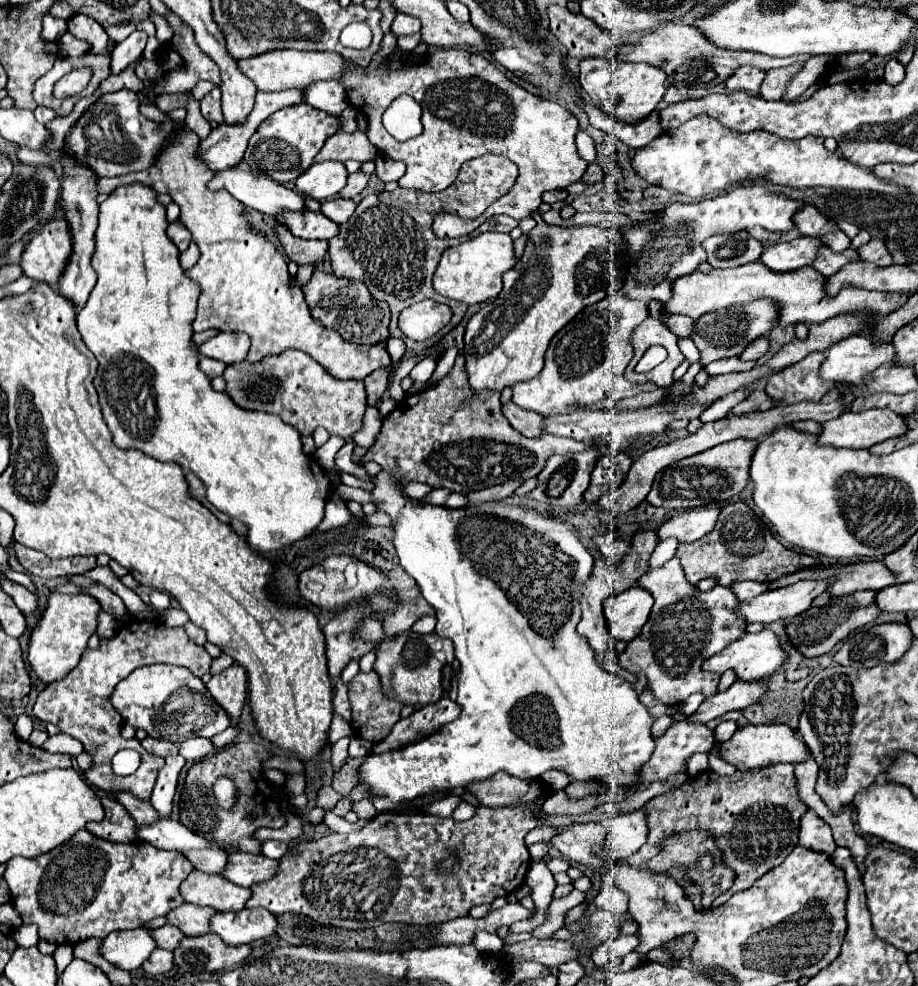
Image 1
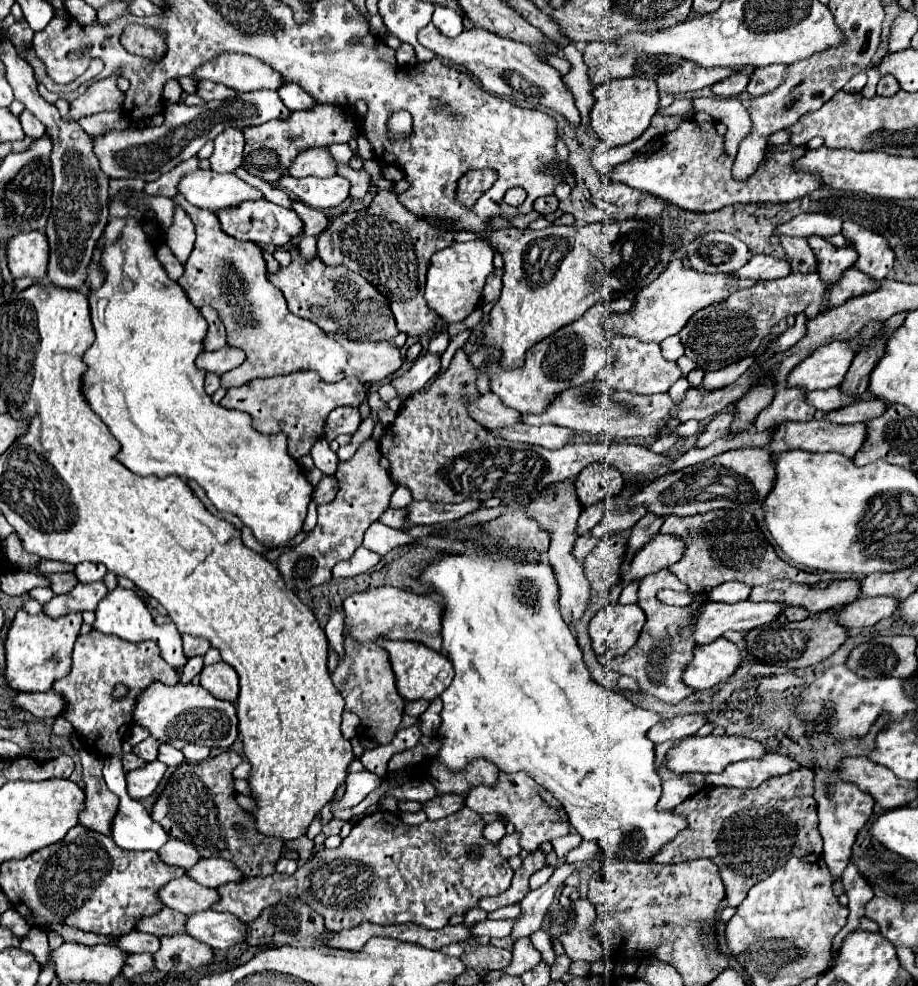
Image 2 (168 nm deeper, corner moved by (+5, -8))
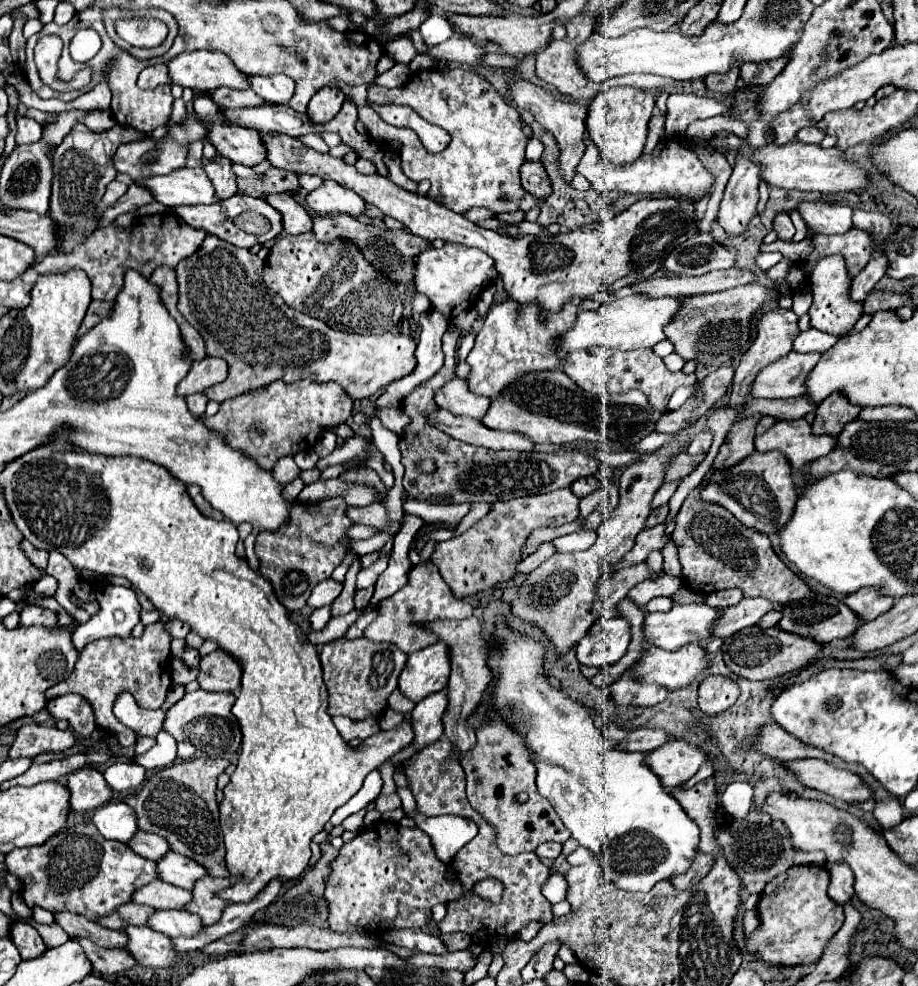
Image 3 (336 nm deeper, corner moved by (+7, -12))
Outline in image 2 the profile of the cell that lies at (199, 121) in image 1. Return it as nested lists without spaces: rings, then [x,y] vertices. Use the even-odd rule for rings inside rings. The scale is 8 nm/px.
[[[169,80],[167,84],[165,84],[165,90],[163,90],[163,98],[167,100],[167,102],[179,102],[179,96],[181,96],[181,84],[177,82],[177,80]]]

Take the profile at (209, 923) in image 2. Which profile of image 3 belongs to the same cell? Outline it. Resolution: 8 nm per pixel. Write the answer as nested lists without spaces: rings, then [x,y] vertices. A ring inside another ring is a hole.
[[[157,910],[147,926],[151,926],[157,932],[163,932],[169,938],[179,936],[197,936],[205,926],[199,920],[199,916],[187,912],[187,910]]]

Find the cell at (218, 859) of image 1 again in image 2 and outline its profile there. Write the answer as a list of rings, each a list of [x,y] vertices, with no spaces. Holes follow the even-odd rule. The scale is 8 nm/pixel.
[[[167,840],[161,848],[159,848],[159,858],[165,862],[165,864],[171,864],[171,866],[181,866],[181,868],[189,868],[189,864],[195,864],[201,856],[195,848],[189,848],[189,844],[181,842],[181,840]]]

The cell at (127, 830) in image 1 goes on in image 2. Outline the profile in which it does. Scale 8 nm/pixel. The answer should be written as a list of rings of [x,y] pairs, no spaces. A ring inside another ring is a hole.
[[[81,750],[79,752],[81,766],[83,766],[83,792],[85,792],[85,808],[79,814],[79,824],[107,834],[109,836],[109,820],[113,820],[117,812],[117,796],[107,788],[101,770],[103,770],[103,758]]]

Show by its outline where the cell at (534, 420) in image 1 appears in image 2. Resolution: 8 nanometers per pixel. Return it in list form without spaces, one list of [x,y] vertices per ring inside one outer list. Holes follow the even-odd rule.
[[[493,392],[471,398],[467,408],[469,408],[469,416],[473,416],[473,420],[485,428],[501,428],[501,426],[517,424],[521,418],[517,410],[501,404],[501,400]]]

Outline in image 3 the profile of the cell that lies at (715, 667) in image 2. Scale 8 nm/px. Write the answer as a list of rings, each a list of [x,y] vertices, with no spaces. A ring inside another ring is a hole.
[[[693,642],[675,652],[653,646],[633,672],[645,682],[663,684],[667,690],[679,690],[691,684],[709,666],[711,660],[705,648]]]

